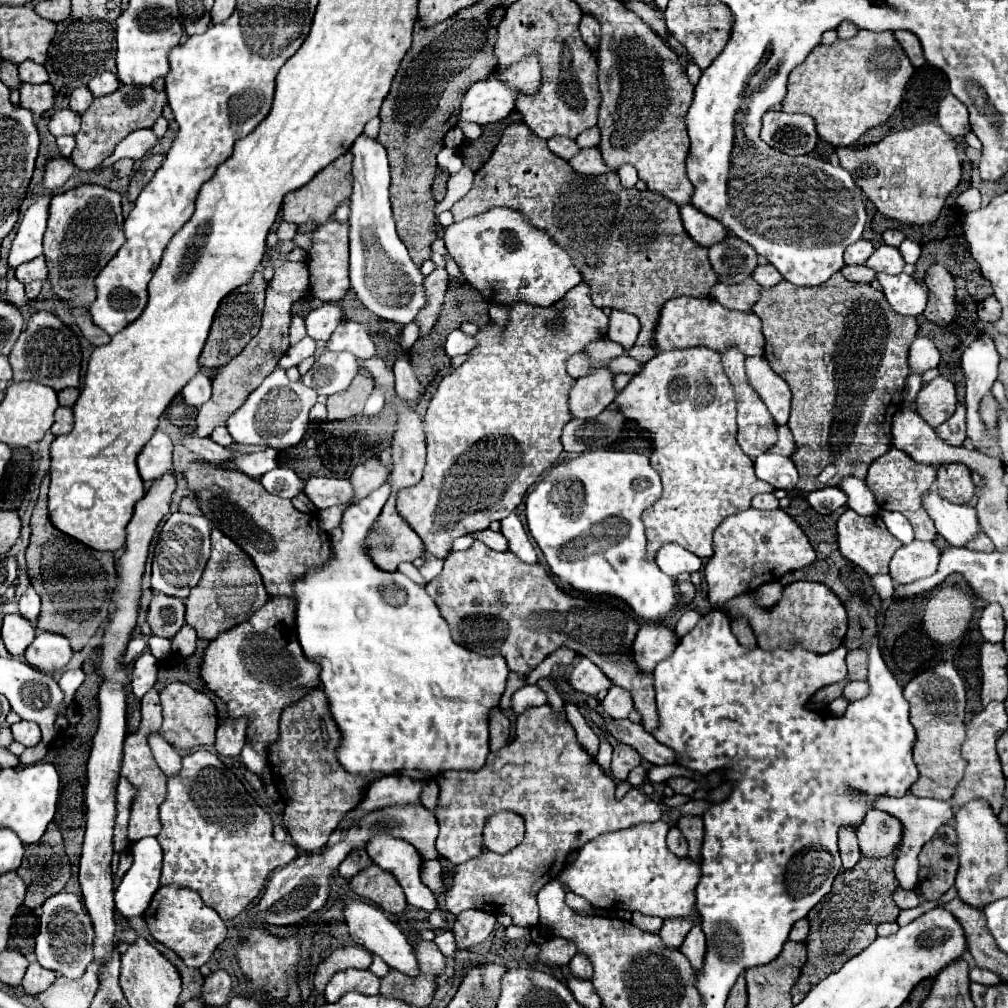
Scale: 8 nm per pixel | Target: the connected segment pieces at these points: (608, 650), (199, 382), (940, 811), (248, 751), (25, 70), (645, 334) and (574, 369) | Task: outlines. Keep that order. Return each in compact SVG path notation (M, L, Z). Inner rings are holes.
M476 540L464 552L452 552L440 576L428 582L426 592L436 602L442 618L450 624L452 638L478 654L492 656L502 654L508 662L508 668L516 674L530 674L546 656L550 656L558 648L570 648L580 656L592 660L616 686L628 690L634 700L634 708L642 714L642 726L646 732L652 732L658 726L656 700L654 700L654 676L642 672L632 658L632 642L638 632L638 622L616 606L582 592L564 592L560 590L542 564L526 564L512 552L494 552L480 540Z
M198 372L184 388L182 388L182 396L186 400L188 406L202 406L204 402L210 400L212 396L212 386L210 386L210 378L204 372Z
M906 794L902 798L882 796L882 798L878 798L878 808L896 816L902 822L904 830L902 830L902 842L898 846L898 858L894 862L894 874L896 874L896 880L902 888L914 890L916 884L918 884L918 870L920 870L918 854L920 854L922 846L934 836L934 832L954 818L952 804L950 802L938 802L938 800L932 800L932 798L918 798L914 794Z
M246 746L244 750L242 750L242 760L244 760L244 764L246 764L246 768L248 770L252 770L254 774L262 774L264 772L264 768L266 768L266 762L264 762L264 758L260 756L260 754L256 754L250 746Z
M26 60L26 62L22 62L18 66L18 70L20 70L20 80L22 82L28 82L28 84L44 84L44 82L48 82L46 68L36 64L36 62Z
M510 124L504 130L490 160L476 172L472 190L458 200L450 212L458 222L496 206L520 212L524 220L544 230L568 252L584 282L590 286L592 304L632 312L640 318L642 330L634 348L628 350L628 356L642 364L656 356L656 348L648 344L658 314L668 300L676 296L704 298L710 294L710 298L726 308L750 312L754 300L760 298L760 286L752 278L746 278L742 284L714 286L708 250L686 236L680 208L666 200L666 196L646 190L646 200L642 200L640 190L622 188L616 172L590 178L578 176L570 164L554 156L546 140L530 132L526 124Z
M574 354L568 362L566 362L566 368L568 368L568 374L572 378L580 378L580 376L586 376L590 372L590 358L586 354Z

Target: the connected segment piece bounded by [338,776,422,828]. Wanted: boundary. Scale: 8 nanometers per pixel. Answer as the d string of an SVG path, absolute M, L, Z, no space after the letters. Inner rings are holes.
M384 776L372 784L358 804L356 810L348 812L338 828L348 828L354 822L360 822L368 812L388 806L388 804L414 804L420 800L422 782L406 776Z

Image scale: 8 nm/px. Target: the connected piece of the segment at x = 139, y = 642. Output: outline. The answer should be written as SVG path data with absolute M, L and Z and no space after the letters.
M134 636L134 638L130 640L128 648L126 648L126 654L134 660L134 658L138 658L144 650L146 650L146 638L144 638L144 636Z

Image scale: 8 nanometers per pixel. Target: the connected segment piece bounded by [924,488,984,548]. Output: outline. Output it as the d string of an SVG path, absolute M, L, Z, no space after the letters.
M934 488L924 496L924 504L936 524L938 534L956 548L964 548L970 540L974 540L976 534L984 532L974 508L948 502L940 498Z

